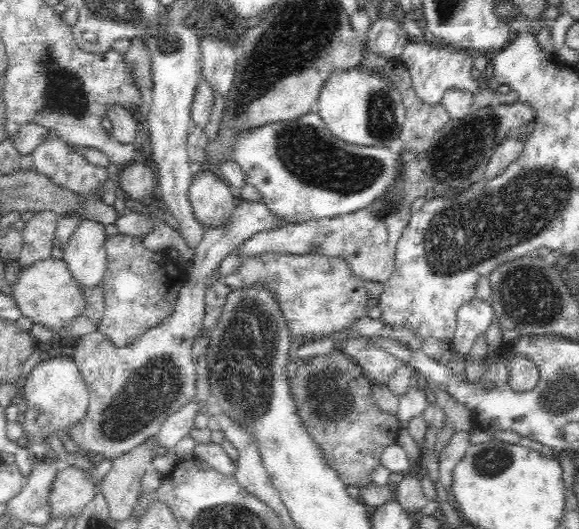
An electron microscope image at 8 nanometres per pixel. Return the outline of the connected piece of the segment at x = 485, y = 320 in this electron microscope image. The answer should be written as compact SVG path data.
M479 298L471 300L457 314L457 330L453 338L453 350L459 356L471 356L475 340L485 334L495 318L491 302L483 302Z

